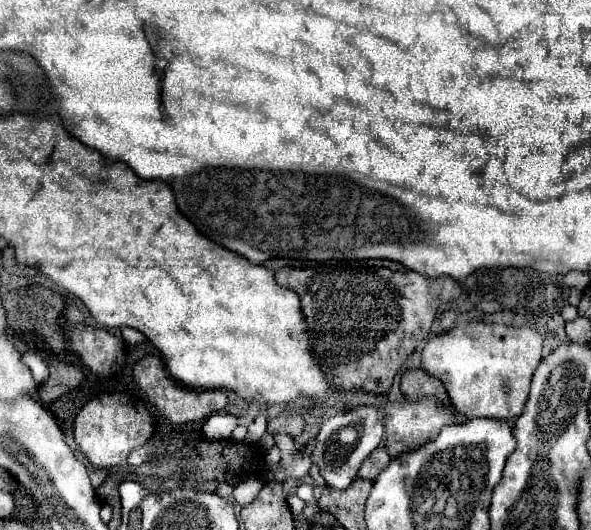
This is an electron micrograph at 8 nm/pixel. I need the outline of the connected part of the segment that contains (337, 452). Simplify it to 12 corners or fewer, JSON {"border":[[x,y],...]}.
{"border":[[376,408],[330,416],[312,462],[330,488],[346,490],[380,446]]}

